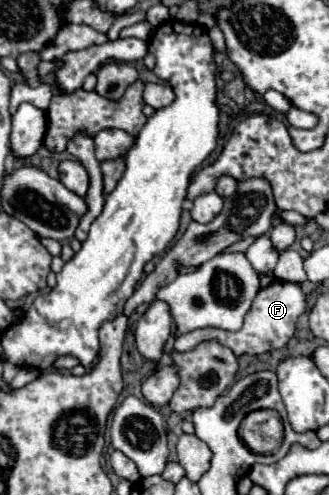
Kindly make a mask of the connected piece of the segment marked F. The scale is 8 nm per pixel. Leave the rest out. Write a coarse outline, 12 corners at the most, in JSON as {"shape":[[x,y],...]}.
{"shape":[[274,280],[258,292],[238,332],[194,330],[176,352],[218,340],[236,356],[288,344],[306,312],[300,284]]}

